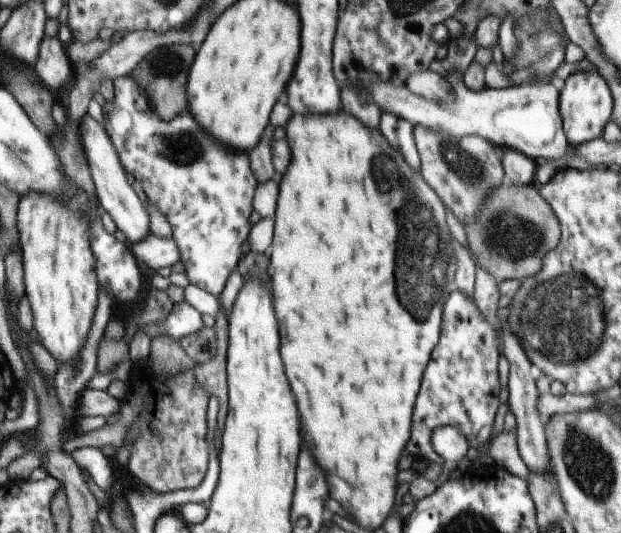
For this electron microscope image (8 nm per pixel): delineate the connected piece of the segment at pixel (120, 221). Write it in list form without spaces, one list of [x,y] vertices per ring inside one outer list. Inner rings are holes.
[[[88,114],[83,118],[80,133],[81,143],[83,144],[101,210],[106,211],[112,217],[117,229],[126,236],[127,244],[131,245],[141,241],[146,235],[150,235],[149,215],[146,209],[144,209],[142,201],[134,192],[131,179],[125,174],[110,137],[104,130],[104,127]]]

